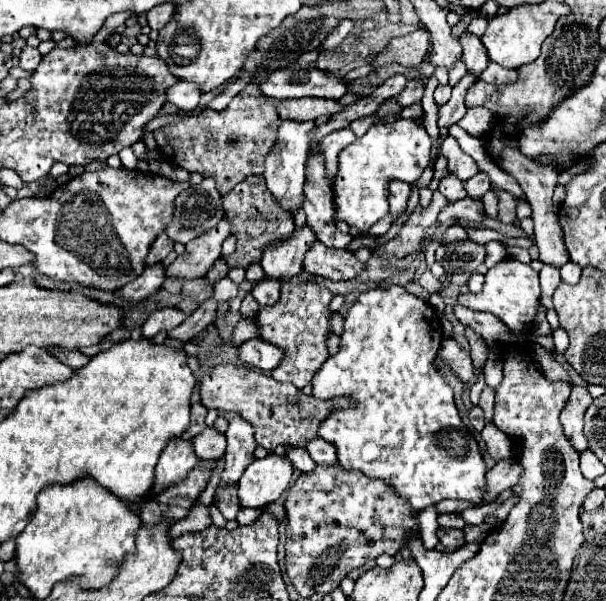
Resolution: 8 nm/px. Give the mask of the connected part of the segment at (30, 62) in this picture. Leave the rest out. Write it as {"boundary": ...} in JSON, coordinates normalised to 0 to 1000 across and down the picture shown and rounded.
{"boundary":[[[43,75],[43,78],[36,78],[36,85],[33,85],[30,105],[33,105],[33,111],[36,111],[40,118],[50,118],[50,121],[53,121],[53,118],[63,111],[66,98],[69,98],[69,92],[63,88],[63,82]]]}

